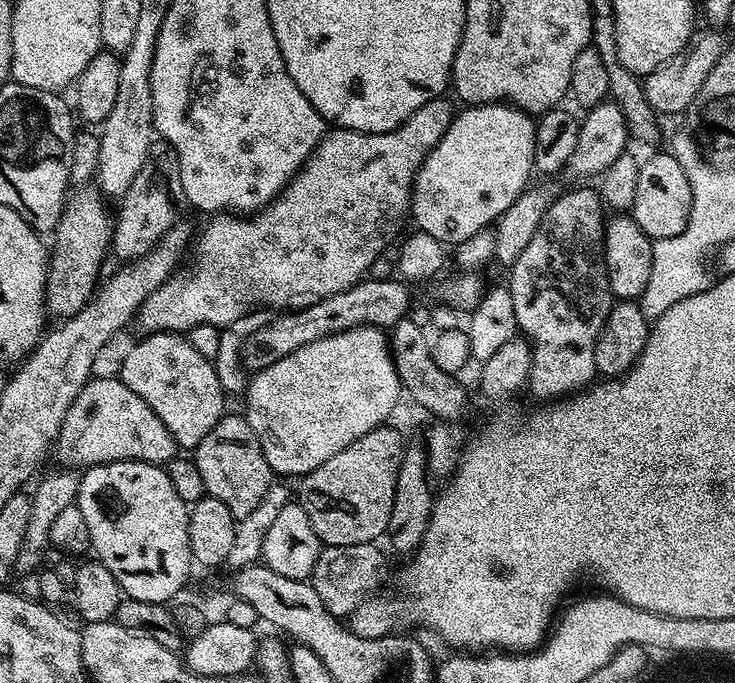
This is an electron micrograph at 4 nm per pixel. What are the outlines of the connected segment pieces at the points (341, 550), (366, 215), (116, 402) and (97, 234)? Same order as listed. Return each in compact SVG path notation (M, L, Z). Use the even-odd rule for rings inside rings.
M375 543L321 547L318 560L314 562L310 583L331 616L345 618L350 615L383 582L384 556L376 547Z
M437 98L427 100L418 110L414 110L414 114L410 114L407 122L400 124L389 132L355 132L349 128L333 127L321 140L318 147L313 150L311 156L308 157L307 164L292 177L292 181L280 191L280 195L272 203L267 204L263 210L249 215L247 218L240 214L216 214L209 219L212 221L201 230L200 237L197 240L195 237L194 248L196 244L196 253L192 256L192 265L189 268L181 267L164 284L158 286L154 290L154 294L150 294L150 298L146 298L142 309L142 318L144 316L144 324L148 327L147 331L149 333L175 332L177 334L187 334L194 326L202 326L203 324L209 324L218 329L227 329L229 326L236 324L234 323L235 320L242 319L247 314L248 308L254 307L255 304L265 304L268 308L280 308L276 310L299 310L311 304L321 304L322 301L329 300L334 294L345 292L355 284L359 284L371 273L368 271L371 270L372 263L387 250L388 243L399 234L404 219L406 221L409 219L412 183L416 177L416 171L422 166L422 162L430 154L430 150L442 138L442 134L446 134L453 115L454 107L452 108L448 98Z
M93 378L74 398L54 445L59 463L76 470L87 470L95 464L113 464L119 460L137 460L147 464L167 465L177 455L176 439L162 426L162 418L130 390L119 378Z
M96 186L88 187L77 187L67 197L64 213L60 215L54 229L56 252L54 248L48 261L48 277L44 287L44 307L49 317L73 316L90 303L98 286L96 275L104 264L104 255L109 255L110 252L113 217L110 214L108 216L104 210L105 197L101 189Z

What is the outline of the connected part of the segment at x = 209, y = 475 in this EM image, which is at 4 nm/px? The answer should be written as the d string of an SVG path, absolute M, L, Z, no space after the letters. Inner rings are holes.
M243 415L221 416L214 430L210 430L210 434L206 434L194 450L194 459L202 474L202 482L206 482L207 495L224 503L236 521L246 518L246 514L257 508L274 482L274 473L266 462L266 454L262 454L262 446Z

